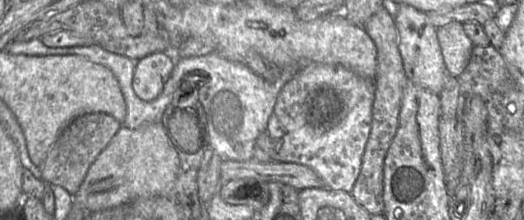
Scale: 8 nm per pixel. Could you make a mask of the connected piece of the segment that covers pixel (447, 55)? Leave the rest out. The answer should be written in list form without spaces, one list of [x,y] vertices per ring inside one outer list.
[[[451,22],[438,28],[437,39],[447,73],[459,76],[466,68],[474,47],[464,31],[463,23]]]

